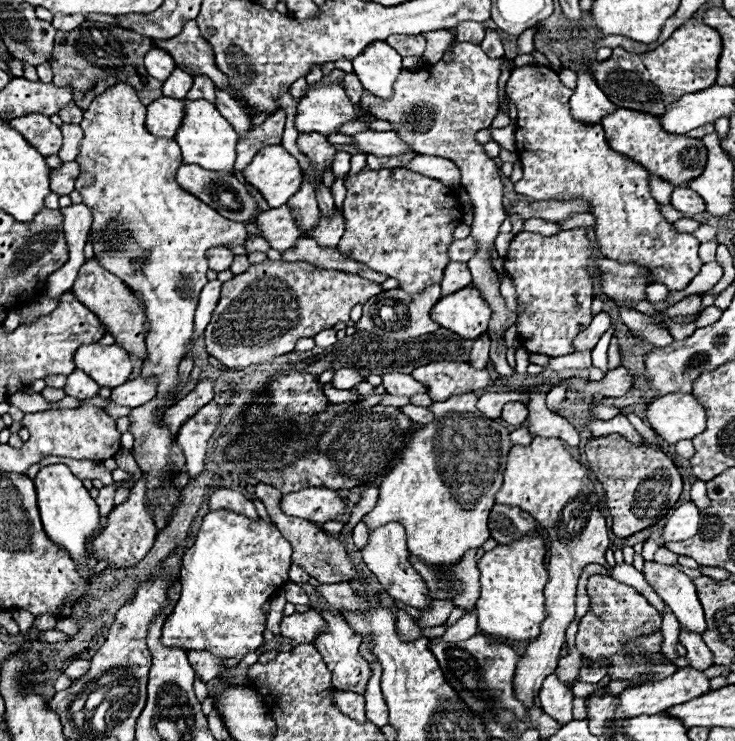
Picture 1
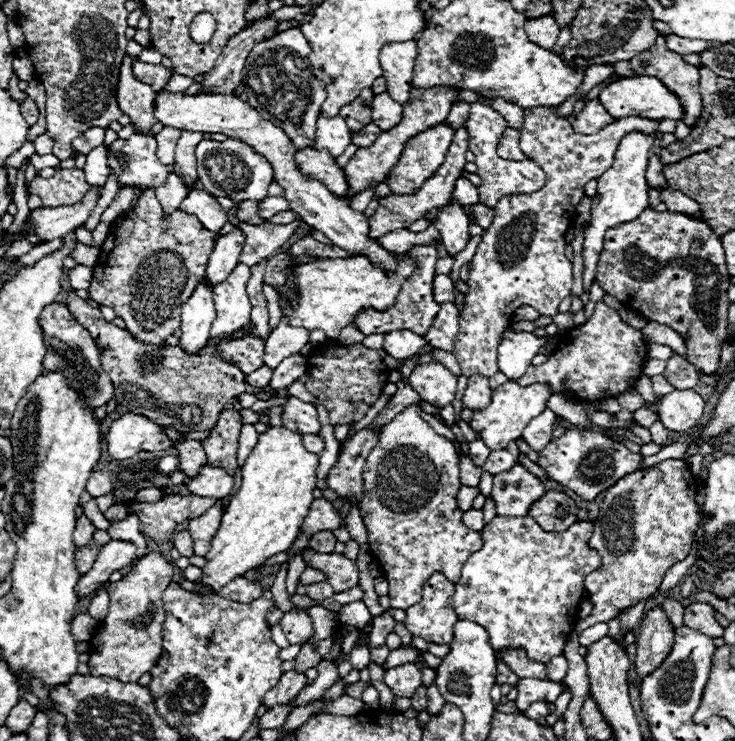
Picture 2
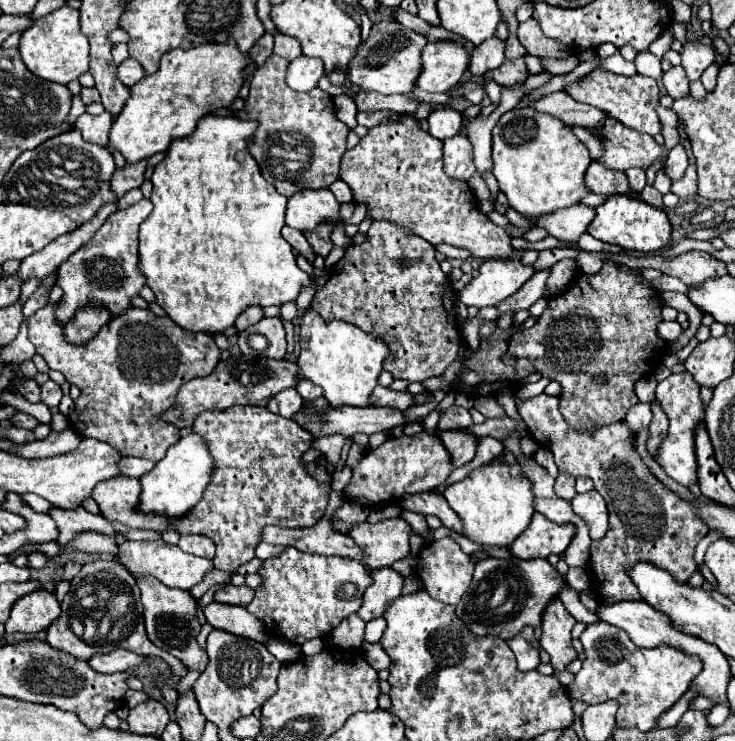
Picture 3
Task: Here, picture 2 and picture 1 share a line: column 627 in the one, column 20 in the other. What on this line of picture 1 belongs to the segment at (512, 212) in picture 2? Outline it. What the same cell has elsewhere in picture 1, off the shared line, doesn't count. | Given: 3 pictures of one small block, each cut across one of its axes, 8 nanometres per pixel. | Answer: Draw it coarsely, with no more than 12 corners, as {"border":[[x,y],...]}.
{"border":[[48,116],[10,120],[46,158],[62,148],[62,132]]}

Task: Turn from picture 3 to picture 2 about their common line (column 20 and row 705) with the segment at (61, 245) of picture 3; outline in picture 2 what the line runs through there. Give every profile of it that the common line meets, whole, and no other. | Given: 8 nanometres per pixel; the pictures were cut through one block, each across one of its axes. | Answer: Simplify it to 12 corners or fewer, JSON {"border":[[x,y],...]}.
{"border":[[286,672],[266,692],[266,708],[286,704],[306,686],[306,676]]}

